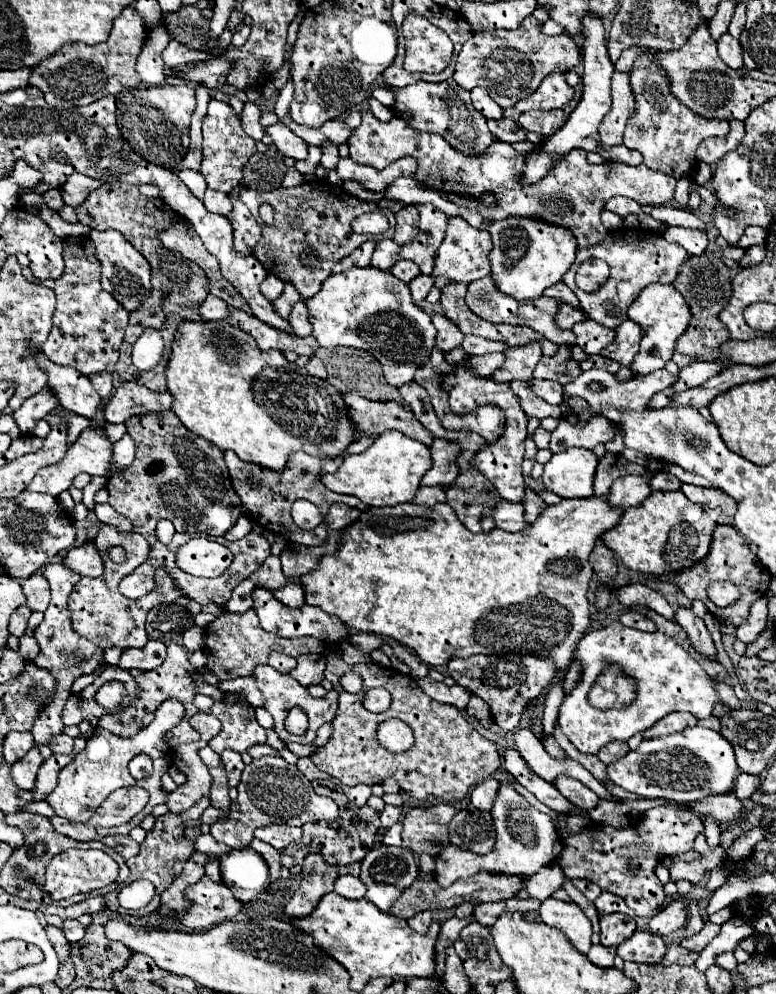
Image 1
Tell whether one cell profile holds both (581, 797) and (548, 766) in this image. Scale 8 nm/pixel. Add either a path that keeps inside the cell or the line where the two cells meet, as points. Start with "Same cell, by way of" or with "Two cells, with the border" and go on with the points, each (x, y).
Two cells, with the border (554, 784), (559, 776), (577, 779), (577, 781), (592, 789), (601, 800)

